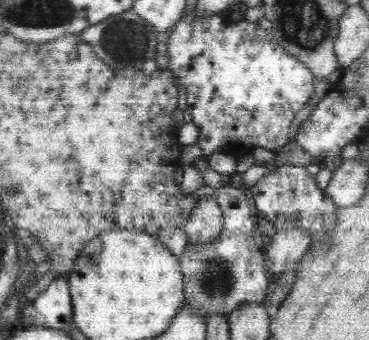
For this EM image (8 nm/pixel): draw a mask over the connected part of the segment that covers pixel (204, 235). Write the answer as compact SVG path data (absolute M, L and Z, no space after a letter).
M220 194L212 196L209 200L207 198L198 199L194 203L193 213L190 213L187 219L187 225L184 227L188 240L199 240L199 242L208 242L214 240L220 229L222 228L223 208Z

